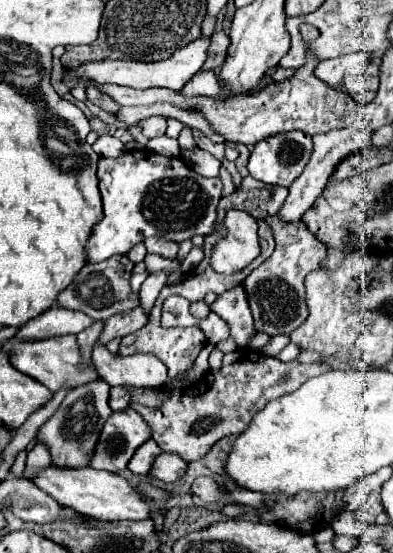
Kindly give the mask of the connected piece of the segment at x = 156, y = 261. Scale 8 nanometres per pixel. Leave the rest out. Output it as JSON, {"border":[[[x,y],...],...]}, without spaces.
{"border":[[[146,254],[144,264],[146,264],[148,272],[160,272],[160,270],[168,270],[168,268],[172,268],[172,266],[174,266],[174,270],[180,270],[178,260],[172,262],[172,260],[166,260],[166,258],[156,256],[156,254]]]}

